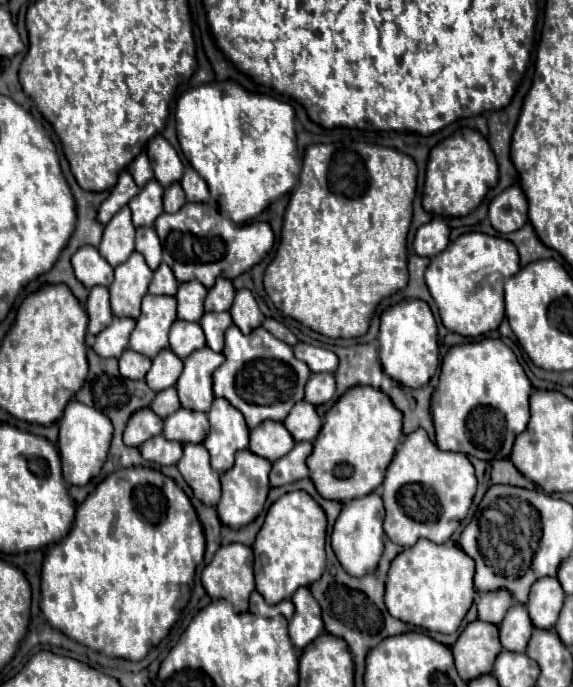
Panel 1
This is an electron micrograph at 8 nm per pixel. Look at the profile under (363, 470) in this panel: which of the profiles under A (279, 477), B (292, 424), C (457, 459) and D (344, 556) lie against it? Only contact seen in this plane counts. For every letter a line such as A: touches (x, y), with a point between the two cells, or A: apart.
A: touches (306, 458)
B: touches (318, 432)
C: touches (391, 461)
D: touches (360, 496)

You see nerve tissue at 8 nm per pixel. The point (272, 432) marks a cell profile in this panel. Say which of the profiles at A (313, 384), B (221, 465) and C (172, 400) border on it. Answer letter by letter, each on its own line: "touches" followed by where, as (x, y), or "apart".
A: apart
B: touches (248, 438)
C: apart

